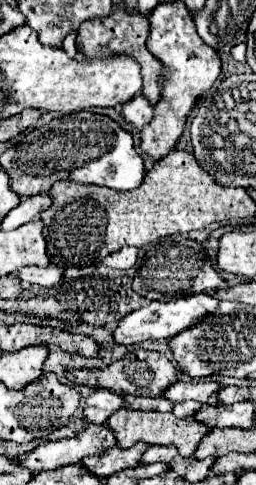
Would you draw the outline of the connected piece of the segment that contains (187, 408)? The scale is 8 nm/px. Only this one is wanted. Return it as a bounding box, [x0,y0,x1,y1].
[173,402,208,416]

